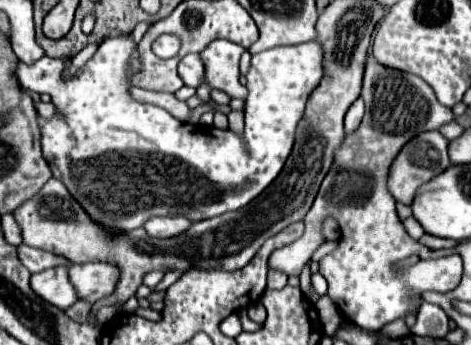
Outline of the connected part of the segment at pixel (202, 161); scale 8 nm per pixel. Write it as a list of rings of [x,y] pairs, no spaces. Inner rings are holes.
[[[130,33],[104,39],[94,57],[88,59],[76,75],[64,79],[64,71],[70,67],[70,61],[70,57],[44,57],[32,67],[24,67],[24,63],[20,63],[16,73],[18,82],[26,91],[50,93],[56,107],[58,117],[38,117],[44,159],[48,161],[54,179],[60,179],[72,197],[98,223],[120,231],[142,227],[148,217],[154,215],[182,215],[192,221],[202,221],[218,217],[226,211],[236,211],[256,199],[278,177],[284,161],[288,159],[306,99],[322,77],[322,51],[316,41],[294,47],[276,47],[252,55],[250,69],[246,73],[246,127],[244,135],[236,135],[230,129],[220,131],[216,127],[180,123],[168,111],[136,101],[130,95],[130,87],[132,77],[142,71],[142,59],[138,53],[138,43]]]

